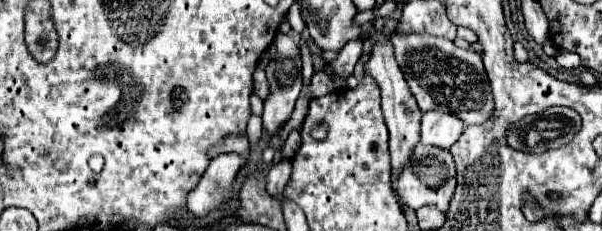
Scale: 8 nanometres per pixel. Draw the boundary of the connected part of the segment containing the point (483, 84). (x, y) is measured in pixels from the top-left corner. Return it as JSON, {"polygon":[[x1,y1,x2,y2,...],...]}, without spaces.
{"polygon":[[391,35,395,57,417,99,421,111,447,111,459,117,465,125,483,123,493,111,493,95,489,79,481,63,481,55,469,49,459,49,453,41,433,35]]}

